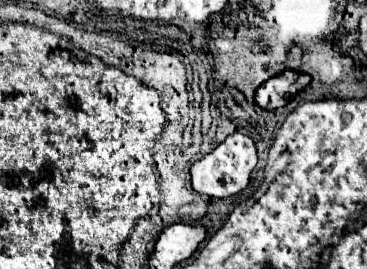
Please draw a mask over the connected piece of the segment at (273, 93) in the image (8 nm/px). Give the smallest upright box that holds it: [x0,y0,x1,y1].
[256,71,310,111]

